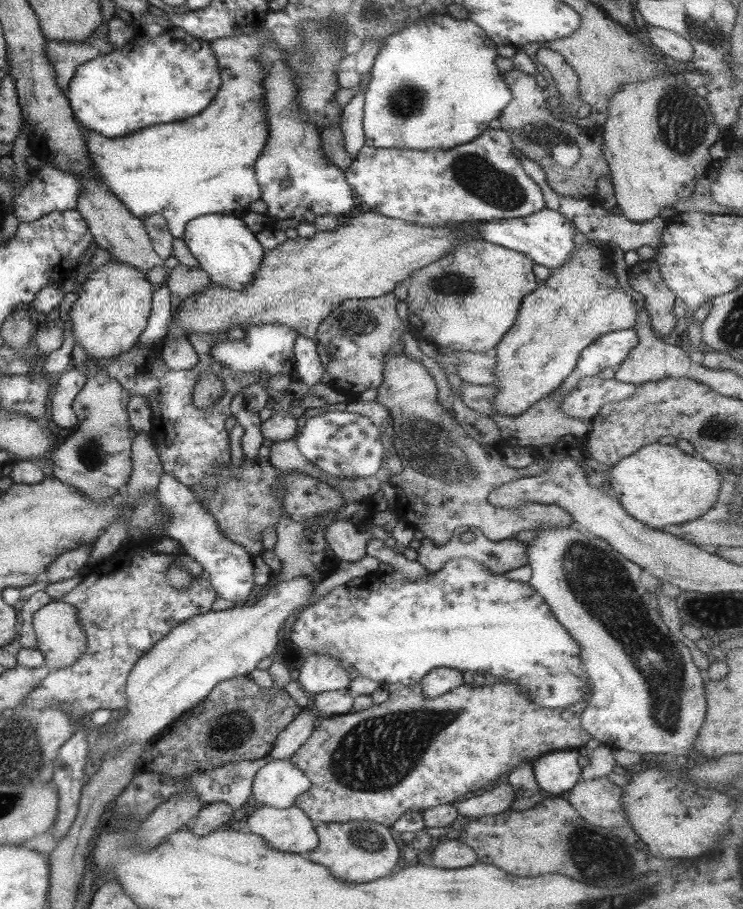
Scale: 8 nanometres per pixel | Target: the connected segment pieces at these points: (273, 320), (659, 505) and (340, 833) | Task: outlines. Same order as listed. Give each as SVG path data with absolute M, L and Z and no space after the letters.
M371 210L353 214L351 217L346 215L344 223L337 225L334 230L316 231L316 233L310 238L297 236L294 239L283 241L281 244L275 246L275 248L264 250L261 262L259 262L259 268L253 272L253 280L247 284L247 288L243 288L243 290L239 290L239 292L237 292L237 290L233 291L229 290L229 288L221 288L221 286L217 287L213 282L209 282L209 286L207 286L207 288L203 288L197 296L189 296L189 298L185 298L183 302L179 302L179 306L177 306L175 314L171 314L165 342L178 341L182 336L188 337L189 334L215 334L225 328L233 330L237 328L244 329L244 326L260 326L260 324L279 324L287 326L288 328L293 329L299 336L305 336L308 340L316 341L315 333L319 324L325 317L330 315L330 312L340 303L340 301L343 299L377 298L378 296L383 296L383 294L392 292L393 288L397 285L397 282L401 282L406 278L409 278L413 270L419 270L419 268L423 268L423 266L431 264L433 260L439 260L439 256L445 256L445 254L455 246L456 240L460 240L460 237L456 237L455 234L456 230L453 225L445 225L443 227L424 227L423 225L415 225L415 223L411 221L405 222L405 220L392 219Z
M657 442L625 456L609 468L608 473L609 492L629 516L653 530L700 518L715 504L721 482L717 472L705 460L683 454L676 445L663 446Z
M350 821L345 823L315 823L317 846L306 857L331 872L331 876L345 882L371 882L392 874L399 858L397 844L391 838L389 828L372 821Z

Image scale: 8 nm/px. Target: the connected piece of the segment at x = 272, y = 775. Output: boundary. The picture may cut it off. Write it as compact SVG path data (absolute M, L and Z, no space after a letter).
M270 759L257 769L252 781L251 796L261 807L290 808L296 796L311 786L309 779L288 759Z

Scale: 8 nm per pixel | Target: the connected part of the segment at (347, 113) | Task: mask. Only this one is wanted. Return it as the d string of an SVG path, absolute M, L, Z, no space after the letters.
M357 86L357 92L341 109L340 123L338 126L343 134L343 146L353 158L359 148L364 145L365 135L362 130L362 114L364 105L365 86Z

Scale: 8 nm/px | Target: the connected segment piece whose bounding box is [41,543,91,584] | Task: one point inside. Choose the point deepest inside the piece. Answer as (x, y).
(66, 565)

